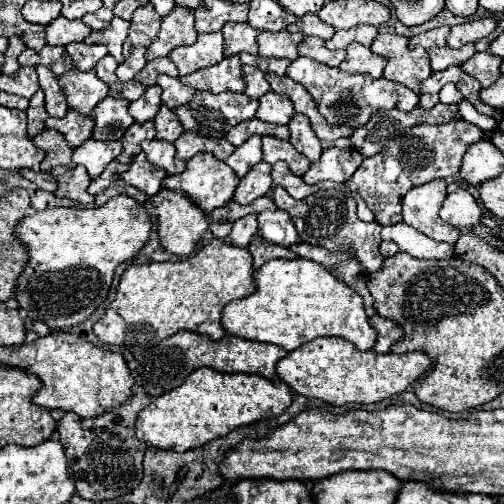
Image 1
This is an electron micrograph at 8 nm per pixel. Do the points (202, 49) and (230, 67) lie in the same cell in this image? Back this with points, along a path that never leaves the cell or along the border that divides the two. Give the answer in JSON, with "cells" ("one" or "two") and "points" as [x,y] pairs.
{"cells":"two","points":[[179,76],[186,76],[187,74],[198,72],[198,69],[210,68],[211,66],[219,65],[225,59],[225,57]]}

